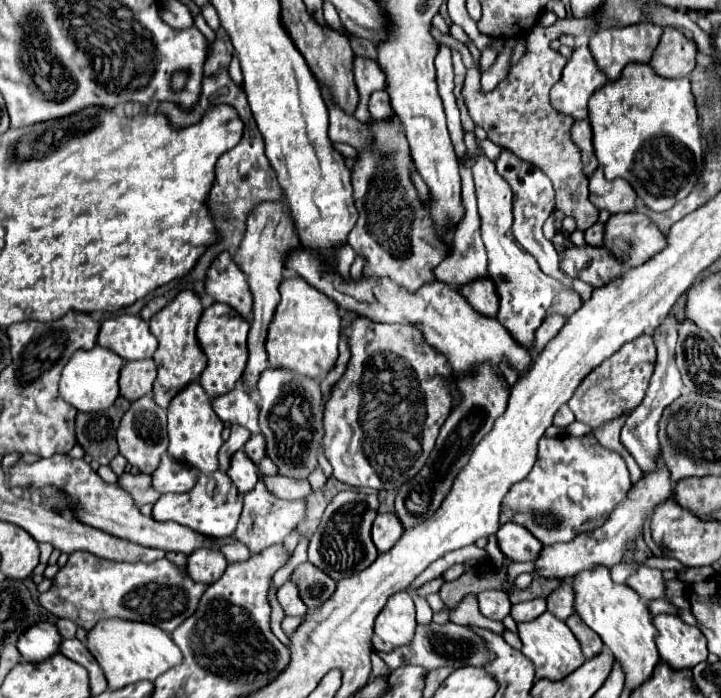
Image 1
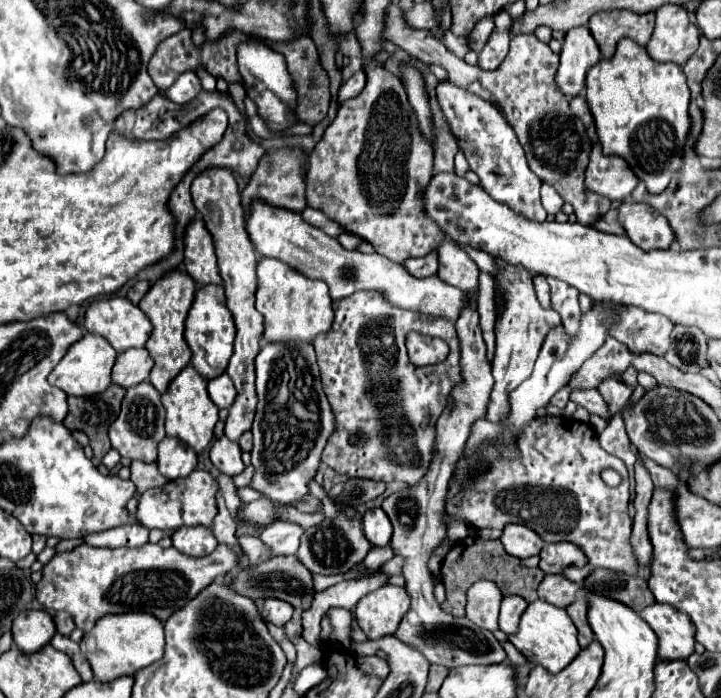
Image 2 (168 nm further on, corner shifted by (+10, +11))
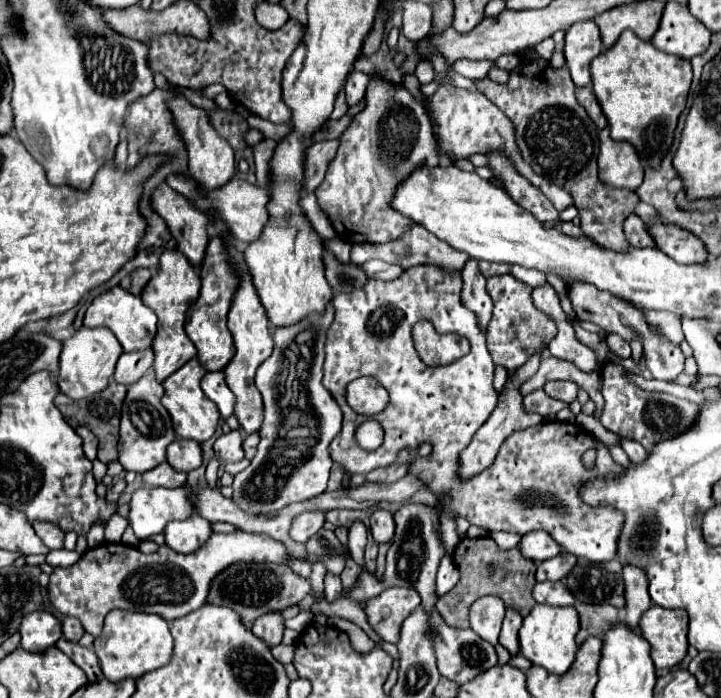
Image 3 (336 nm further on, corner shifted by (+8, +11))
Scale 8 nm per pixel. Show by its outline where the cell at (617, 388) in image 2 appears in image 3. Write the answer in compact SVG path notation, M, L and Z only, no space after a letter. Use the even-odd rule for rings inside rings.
M605 364L601 370L601 378L603 378L601 394L605 398L605 406L601 412L601 424L607 430L611 430L619 436L637 440L639 444L643 444L649 450L659 440L667 440L667 438L675 438L675 436L683 434L693 424L697 410L699 410L697 404L675 398L671 394L641 390L637 384L633 384L625 376L625 372L627 370L619 364Z

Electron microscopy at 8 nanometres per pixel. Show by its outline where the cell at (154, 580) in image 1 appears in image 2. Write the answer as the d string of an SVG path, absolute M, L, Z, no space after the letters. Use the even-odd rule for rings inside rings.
M81 544L73 548L71 552L59 552L43 566L43 578L37 584L37 600L43 604L45 610L57 612L65 610L75 620L75 626L83 632L89 632L93 624L107 614L121 614L121 612L147 612L165 622L173 612L183 608L205 584L211 584L213 580L221 578L225 572L231 572L235 568L237 560L235 554L225 546L219 544L217 552L211 552L203 558L191 558L181 554L175 548L161 548L159 544L145 544L141 548L93 548L87 544Z

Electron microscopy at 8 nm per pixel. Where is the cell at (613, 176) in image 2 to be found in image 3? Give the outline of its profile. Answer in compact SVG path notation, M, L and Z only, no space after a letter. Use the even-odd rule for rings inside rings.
M609 128L599 132L599 178L615 188L637 190L643 182L643 166L637 150L629 142L615 142L609 136Z

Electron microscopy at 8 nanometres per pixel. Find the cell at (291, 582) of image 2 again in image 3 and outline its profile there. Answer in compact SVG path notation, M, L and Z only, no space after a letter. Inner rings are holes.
M235 562L213 578L209 586L207 604L227 606L235 610L241 616L243 624L251 628L259 616L269 612L281 612L293 604L299 604L309 592L311 592L311 584L305 578L297 576L289 566L283 568L279 564Z

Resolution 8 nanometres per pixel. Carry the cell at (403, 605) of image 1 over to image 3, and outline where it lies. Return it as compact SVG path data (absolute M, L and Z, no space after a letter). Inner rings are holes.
M387 588L379 596L367 600L367 620L385 642L397 644L403 620L419 606L419 602L421 598L415 588Z

